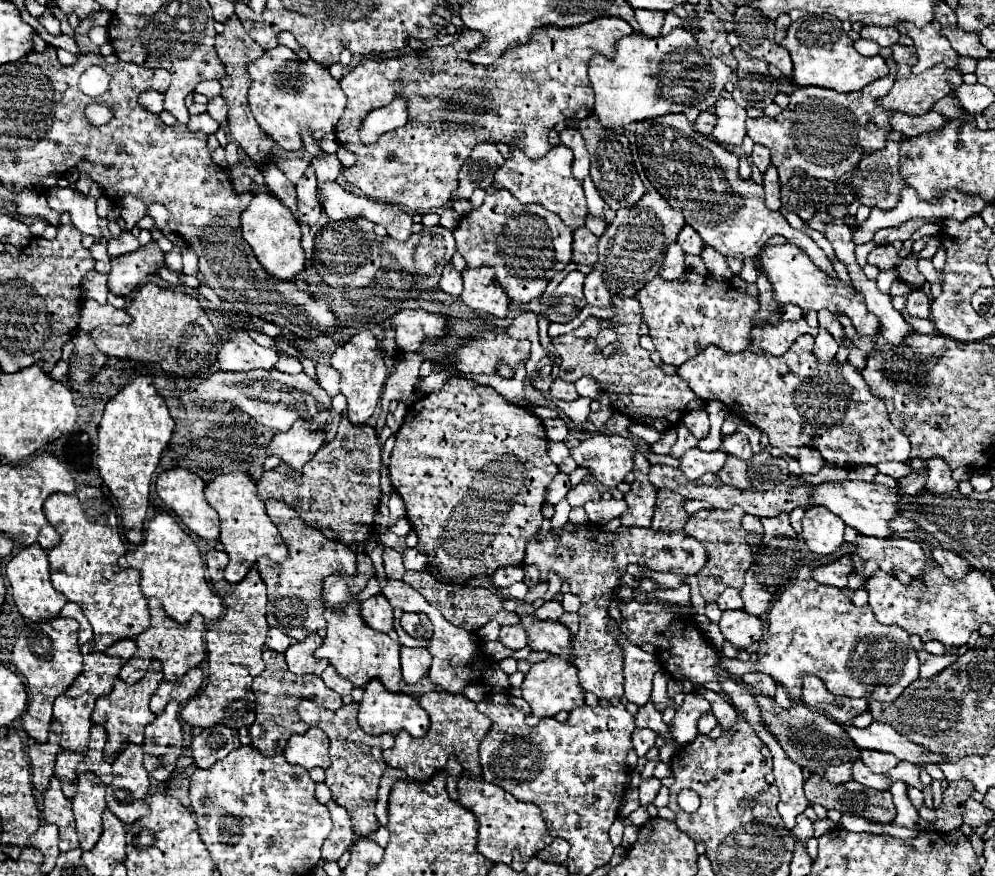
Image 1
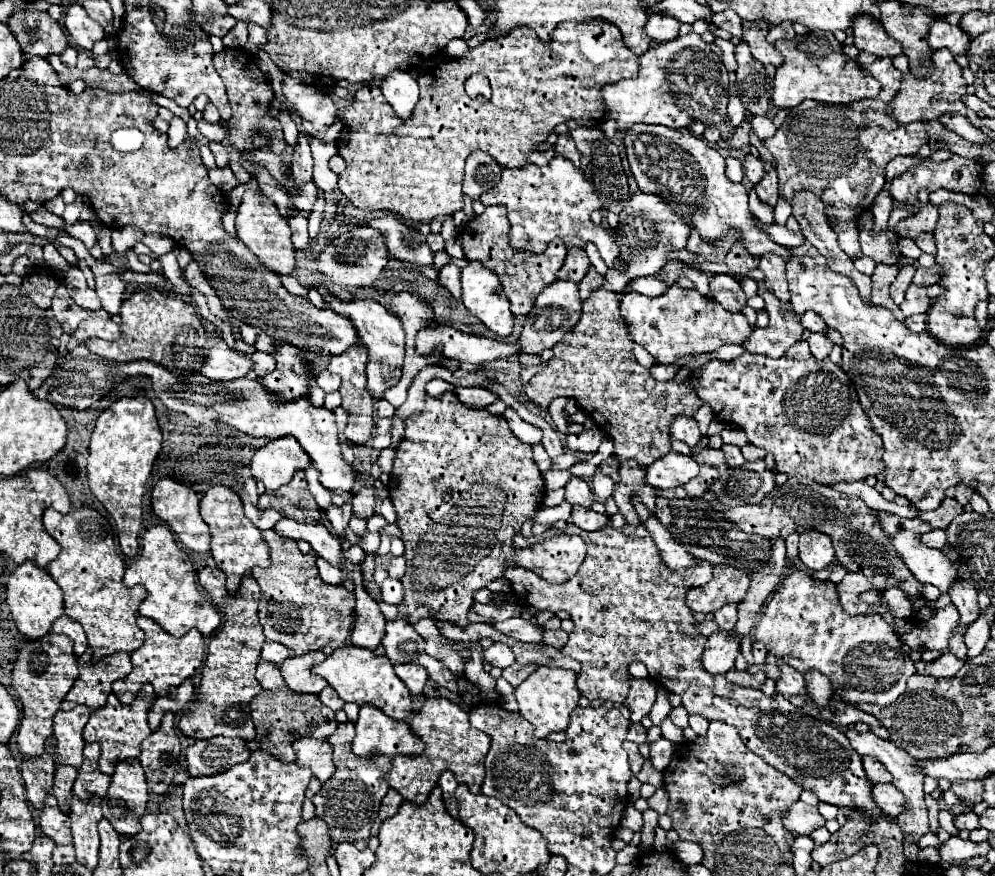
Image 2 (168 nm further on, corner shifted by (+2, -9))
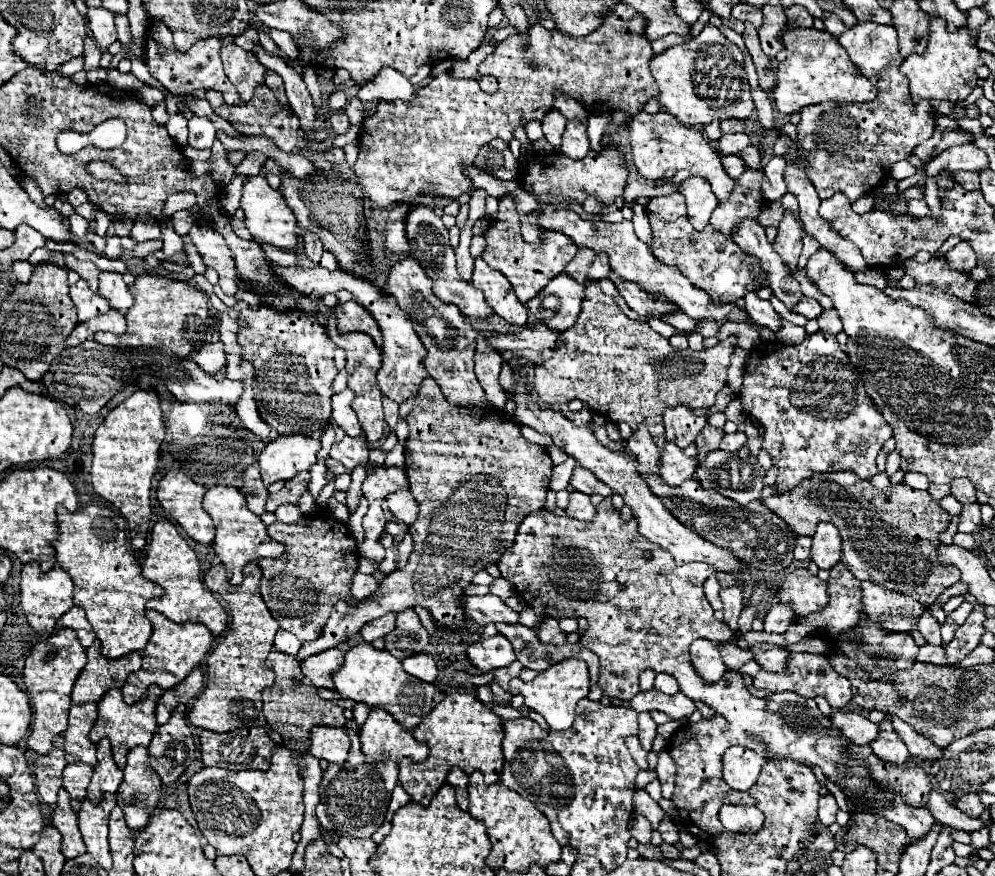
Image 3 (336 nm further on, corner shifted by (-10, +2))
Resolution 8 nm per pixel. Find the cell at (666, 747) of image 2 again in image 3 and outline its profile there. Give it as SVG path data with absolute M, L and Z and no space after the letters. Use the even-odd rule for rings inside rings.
M664 749L660 755L658 755L658 767L656 767L656 773L658 773L658 779L662 783L662 795L666 799L672 797L672 789L674 789L674 775L676 775L676 763L674 759L670 759L670 751Z

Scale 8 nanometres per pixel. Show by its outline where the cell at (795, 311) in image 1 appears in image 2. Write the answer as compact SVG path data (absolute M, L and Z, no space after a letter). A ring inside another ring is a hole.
M762 254L758 268L766 274L766 284L768 288L776 290L776 296L780 298L782 304L790 302L788 286L786 286L786 260L778 254Z

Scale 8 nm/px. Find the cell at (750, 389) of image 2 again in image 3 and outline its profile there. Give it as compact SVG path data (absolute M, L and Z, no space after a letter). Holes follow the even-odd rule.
M822 331L806 335L800 345L786 345L780 341L758 343L750 351L738 399L742 401L746 415L764 429L762 449L772 455L774 465L778 467L778 479L774 483L778 493L790 491L814 471L854 471L860 479L872 479L878 473L876 455L884 441L892 437L892 427L884 421L882 413L868 397L848 355L840 349L834 335L826 335Z

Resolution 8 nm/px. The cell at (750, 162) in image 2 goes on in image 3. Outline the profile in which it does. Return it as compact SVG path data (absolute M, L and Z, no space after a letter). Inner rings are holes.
M756 145L746 147L746 149L740 153L740 157L744 159L746 167L750 167L750 169L762 169L762 155L760 155L760 149L758 149Z

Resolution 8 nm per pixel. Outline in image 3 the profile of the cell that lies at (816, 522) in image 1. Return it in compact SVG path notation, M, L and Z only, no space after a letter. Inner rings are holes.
M818 523L816 533L814 533L814 543L812 543L812 561L820 567L820 569L830 569L840 561L840 545L842 545L842 537L838 533L838 529L832 523Z

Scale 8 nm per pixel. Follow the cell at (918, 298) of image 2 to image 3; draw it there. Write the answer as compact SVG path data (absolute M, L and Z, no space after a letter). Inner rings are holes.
M914 257L904 261L904 271L914 277L918 285L932 285L944 293L952 293L962 301L974 303L976 283L970 281L968 273L958 273L948 269L944 257L932 257L928 263L918 263Z

